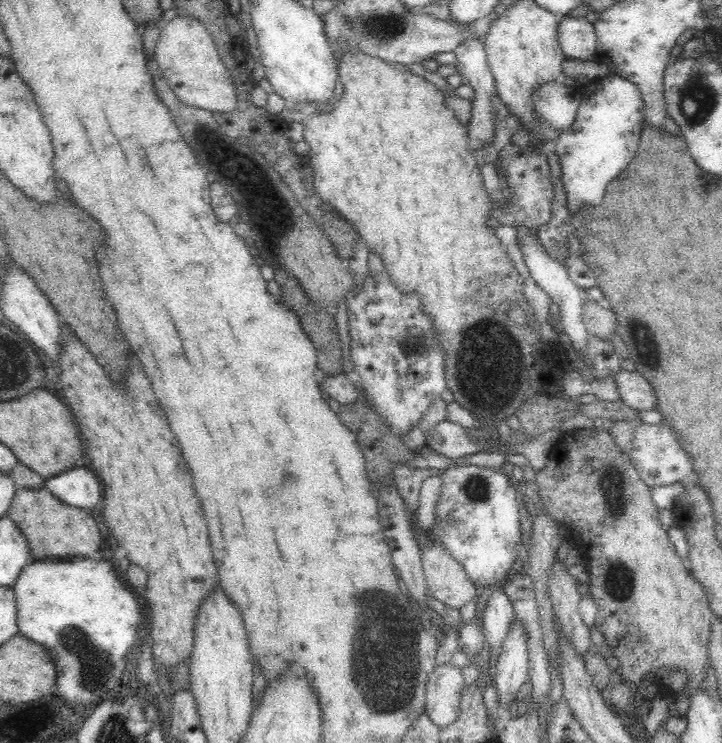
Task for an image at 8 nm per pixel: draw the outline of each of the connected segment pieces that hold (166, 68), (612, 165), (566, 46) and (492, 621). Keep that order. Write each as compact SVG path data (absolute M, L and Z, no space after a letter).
M178 14L167 23L162 23L154 48L154 59L161 74L182 104L196 109L230 112L236 108L237 94L230 71L222 63L214 40L205 24L196 17Z
M610 73L578 89L579 104L570 130L560 132L552 147L559 156L561 181L566 189L566 203L577 216L584 205L600 204L606 184L616 178L632 160L644 118L639 88L620 75Z
M568 13L559 19L557 39L565 59L593 58L597 45L594 25L585 16L570 16Z
M498 587L492 591L482 614L482 633L490 645L490 658L493 664L500 654L503 640L516 616L512 602L503 588Z

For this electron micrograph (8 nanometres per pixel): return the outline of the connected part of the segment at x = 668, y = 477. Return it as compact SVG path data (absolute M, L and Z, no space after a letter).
M662 422L637 424L632 441L633 448L630 451L632 465L638 469L640 478L649 487L668 486L693 476L693 461L689 454L679 445L673 430Z

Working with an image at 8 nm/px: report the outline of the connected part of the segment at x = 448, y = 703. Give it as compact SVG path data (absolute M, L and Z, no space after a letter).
M452 662L433 668L428 677L424 710L436 726L447 727L456 720L464 683L461 668Z

